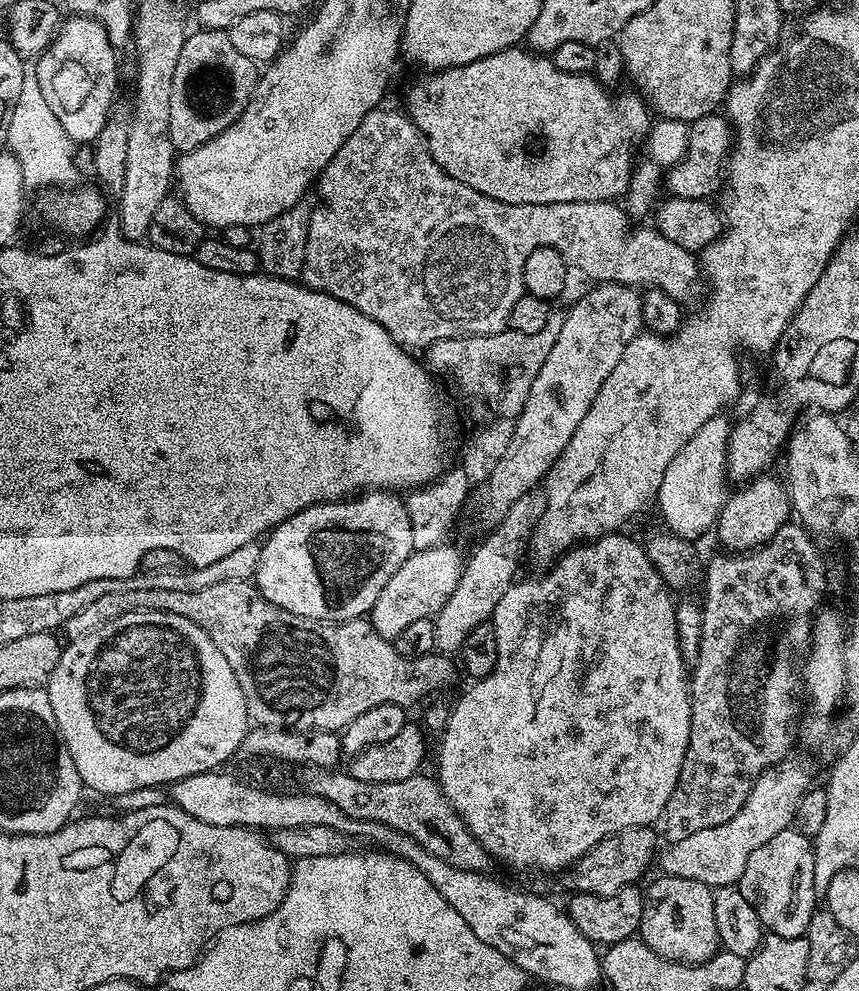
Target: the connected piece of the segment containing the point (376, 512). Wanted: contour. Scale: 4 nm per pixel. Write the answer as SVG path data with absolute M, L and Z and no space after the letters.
M373 490L330 504L312 504L271 529L260 544L258 570L254 577L262 598L307 620L343 622L367 617L386 582L394 578L394 570L398 570L414 551L408 506L396 496L399 495L392 490Z

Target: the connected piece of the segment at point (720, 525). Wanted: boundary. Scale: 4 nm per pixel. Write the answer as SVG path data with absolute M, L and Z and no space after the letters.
M761 474L754 480L749 480L736 493L725 499L719 518L714 525L714 536L720 539L721 549L732 554L751 552L760 548L783 524L789 523L793 515L792 502L785 481L775 480L772 474Z

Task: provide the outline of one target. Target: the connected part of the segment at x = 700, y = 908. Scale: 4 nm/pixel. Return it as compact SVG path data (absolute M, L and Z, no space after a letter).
M657 875L653 882L644 892L644 909L638 929L639 939L654 954L658 954L667 960L676 960L679 964L701 964L711 956L721 951L720 939L718 938L718 922L714 922L714 898L713 889L705 886L702 882L694 882L677 876Z

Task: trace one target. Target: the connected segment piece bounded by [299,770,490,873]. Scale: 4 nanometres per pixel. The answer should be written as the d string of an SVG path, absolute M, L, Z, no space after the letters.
M304 770L299 787L311 796L326 798L334 802L350 818L366 822L382 822L399 832L405 832L414 842L418 842L430 854L458 866L458 870L474 870L487 873L490 857L488 851L470 834L464 820L457 815L440 788L439 779L432 780L425 774L402 778L402 782L362 782L347 771Z

